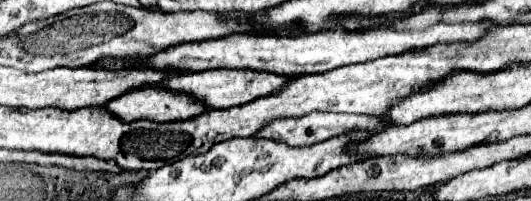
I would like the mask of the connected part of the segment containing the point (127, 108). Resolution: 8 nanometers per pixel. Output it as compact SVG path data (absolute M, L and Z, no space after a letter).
M147 86L143 90L125 92L125 96L113 98L103 106L109 114L117 116L119 120L155 120L155 122L169 122L169 120L185 120L195 118L209 108L193 100L185 94L175 94L169 90Z

